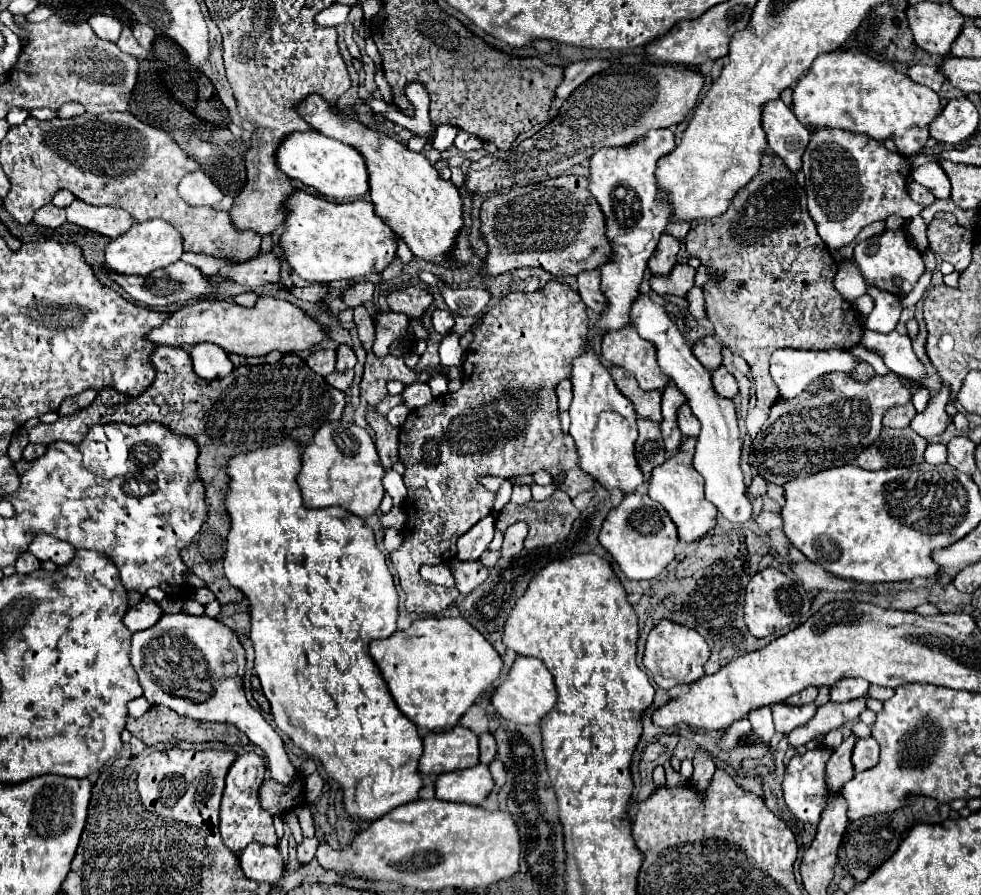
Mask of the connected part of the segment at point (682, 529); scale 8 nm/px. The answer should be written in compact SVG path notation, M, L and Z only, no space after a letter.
M684 439L678 453L652 471L652 479L650 479L650 487L648 487L650 499L658 501L666 509L670 519L674 521L682 543L694 543L694 541L704 539L708 535L708 531L716 525L716 513L718 513L718 511L714 511L712 503L708 503L704 499L704 479L692 467L694 443L696 443L696 439Z

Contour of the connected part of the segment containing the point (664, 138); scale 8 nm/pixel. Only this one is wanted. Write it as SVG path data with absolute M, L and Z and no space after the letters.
M652 129L646 137L632 145L600 149L590 159L588 191L604 213L606 237L612 247L608 261L600 267L600 287L608 305L600 313L594 327L598 337L602 337L606 331L618 331L632 325L630 309L640 295L640 283L648 269L648 259L656 251L662 229L670 217L668 207L656 199L654 171L658 159L670 153L674 147L674 133L670 129Z

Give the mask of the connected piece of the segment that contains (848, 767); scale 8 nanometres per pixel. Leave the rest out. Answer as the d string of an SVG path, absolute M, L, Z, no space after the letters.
M850 735L848 739L842 741L842 745L838 749L834 749L834 753L832 753L832 757L830 757L828 765L826 765L828 795L838 795L840 789L844 787L844 783L854 777L854 767L850 763L854 743L856 743L856 737Z

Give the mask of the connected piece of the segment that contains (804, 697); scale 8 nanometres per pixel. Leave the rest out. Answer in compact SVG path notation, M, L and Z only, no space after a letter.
M806 687L806 691L800 691L798 695L792 695L790 699L786 699L784 705L806 705L806 703L812 703L816 695L818 695L816 687Z

